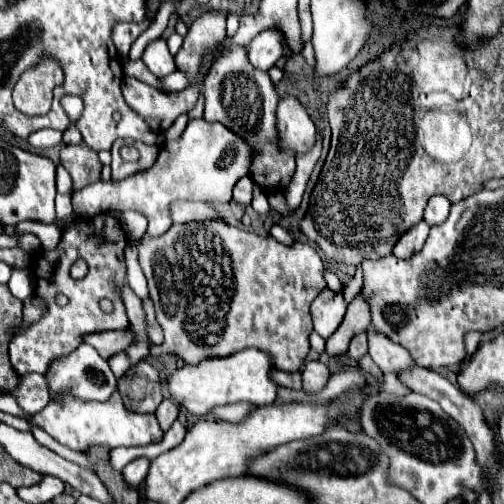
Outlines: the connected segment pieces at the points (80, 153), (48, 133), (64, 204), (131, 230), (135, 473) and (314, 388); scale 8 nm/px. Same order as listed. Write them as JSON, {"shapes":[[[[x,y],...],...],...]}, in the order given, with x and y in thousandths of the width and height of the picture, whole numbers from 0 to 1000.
{"shapes":[[[[127,288],[119,300],[119,323],[139,343],[147,375],[171,371],[179,363],[198,359],[202,327],[194,319],[194,304],[175,288]]],[[[79,256],[56,272],[56,284],[71,296],[101,294],[123,284],[123,264],[107,256]]],[[[111,387],[111,431],[115,435],[135,435],[143,431],[147,419],[143,419],[143,403],[139,403],[139,387]]],[[[246,419],[242,423],[242,450],[262,474],[278,474],[290,462],[290,431],[270,423],[270,419]]],[[[274,907],[274,911],[266,911],[262,919],[254,919],[242,938],[246,938],[246,946],[250,946],[250,954],[254,954],[258,962],[274,966],[278,954],[290,946],[294,927],[298,927],[298,915],[294,915],[290,907]]],[[[615,716],[599,732],[599,776],[603,780],[635,780],[651,760],[651,728],[635,716]]]]}

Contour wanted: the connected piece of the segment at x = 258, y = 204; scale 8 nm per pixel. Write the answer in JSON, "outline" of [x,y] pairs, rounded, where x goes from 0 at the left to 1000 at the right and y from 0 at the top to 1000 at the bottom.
{"outline":[[[508,375],[508,379],[504,379],[500,415],[504,415],[512,427],[528,427],[528,423],[536,423],[536,419],[540,419],[540,415],[536,415],[536,407],[532,407],[532,395],[528,395],[528,391],[524,391],[524,383],[520,383],[520,375]]]}

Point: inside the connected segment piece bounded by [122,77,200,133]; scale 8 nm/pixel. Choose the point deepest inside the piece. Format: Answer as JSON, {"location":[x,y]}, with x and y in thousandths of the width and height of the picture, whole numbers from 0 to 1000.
{"location":[315,218]}

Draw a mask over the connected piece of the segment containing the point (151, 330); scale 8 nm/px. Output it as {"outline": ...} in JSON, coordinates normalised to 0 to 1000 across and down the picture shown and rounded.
{"outline":[[[290,593],[282,605],[286,605],[286,617],[290,617],[290,633],[294,633],[294,665],[298,665],[298,677],[302,677],[306,685],[321,685],[325,661],[321,661],[321,649],[310,641],[306,605],[302,605],[298,593]]]}

